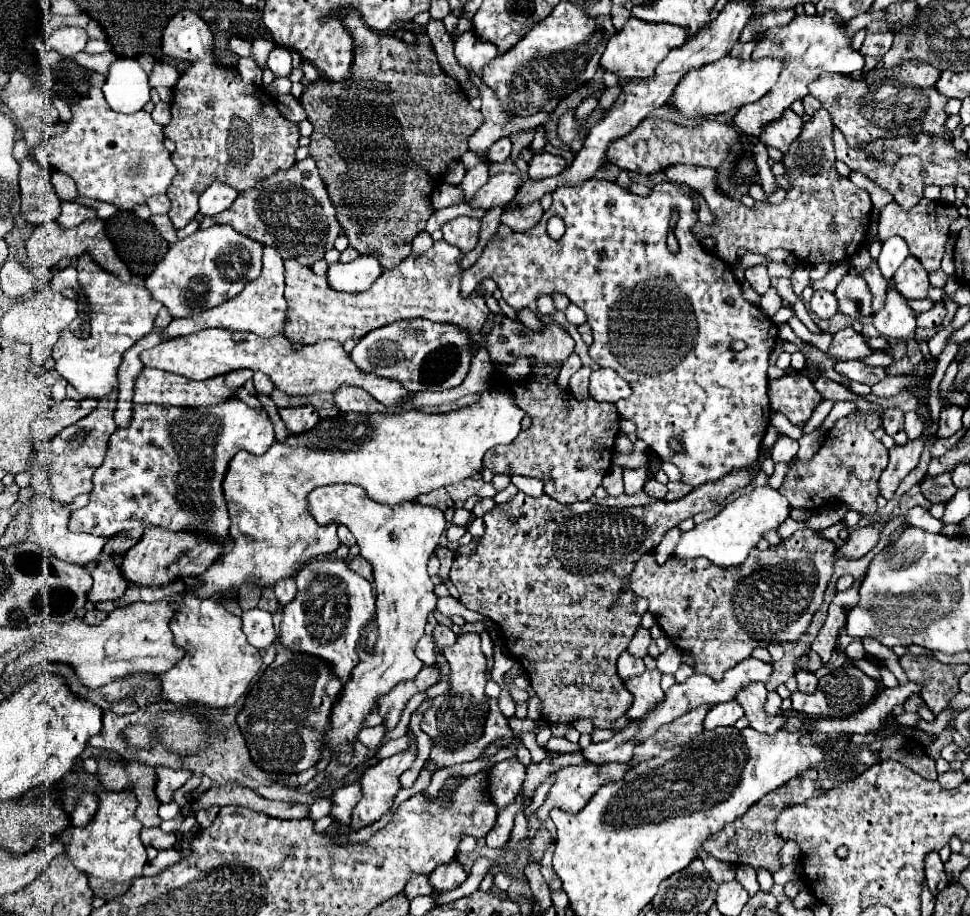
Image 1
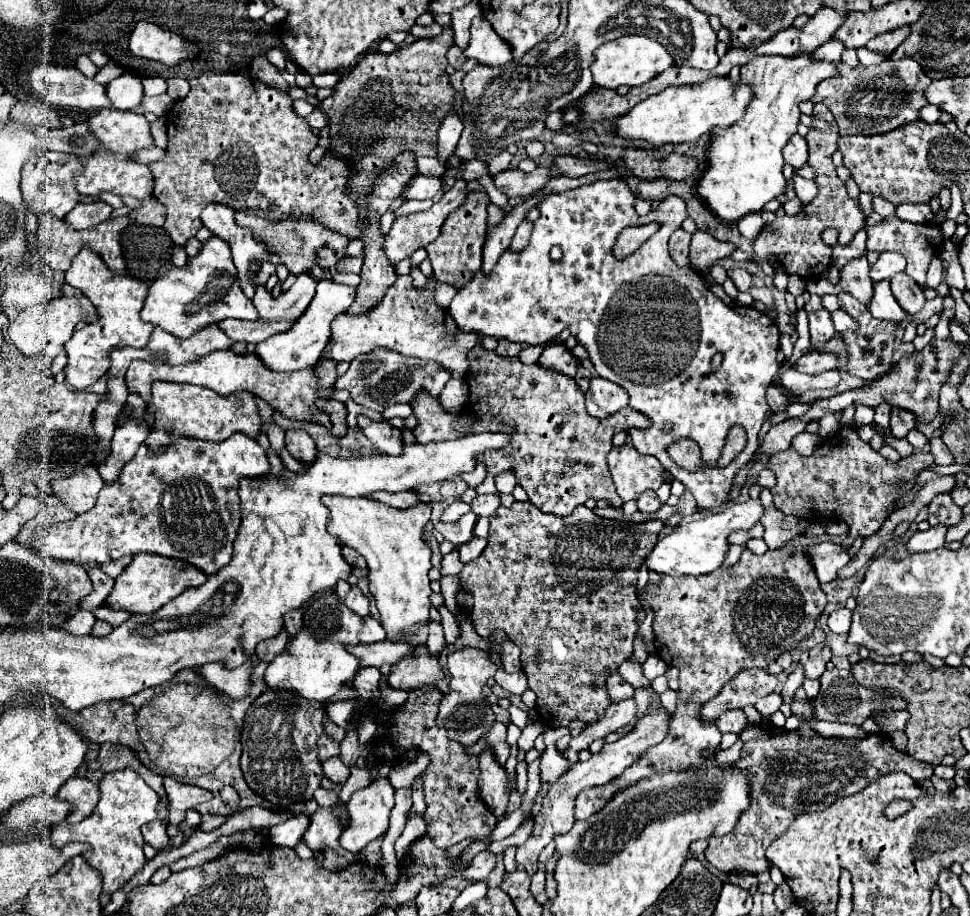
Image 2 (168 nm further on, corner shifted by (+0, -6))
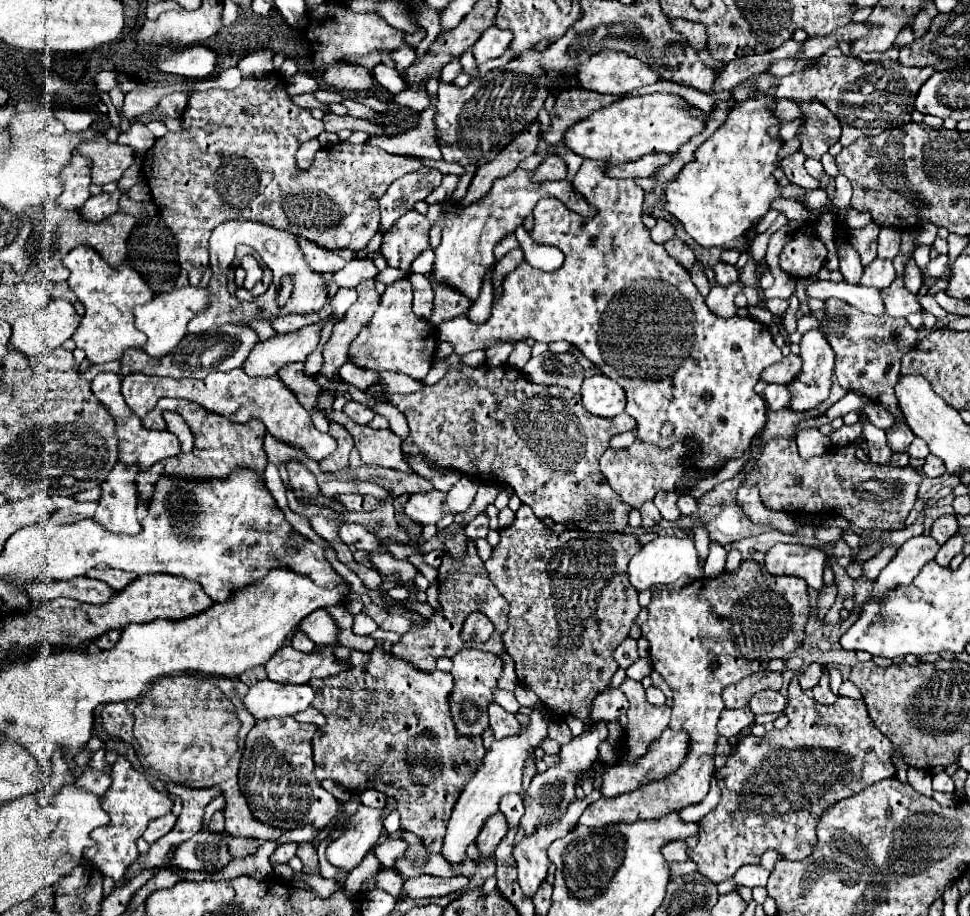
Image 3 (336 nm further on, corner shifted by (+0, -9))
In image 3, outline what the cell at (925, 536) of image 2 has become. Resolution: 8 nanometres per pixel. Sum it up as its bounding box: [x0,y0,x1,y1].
[873,536,939,598]

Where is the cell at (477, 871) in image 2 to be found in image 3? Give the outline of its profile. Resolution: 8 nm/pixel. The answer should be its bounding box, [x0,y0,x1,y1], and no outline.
[401,874,469,900]

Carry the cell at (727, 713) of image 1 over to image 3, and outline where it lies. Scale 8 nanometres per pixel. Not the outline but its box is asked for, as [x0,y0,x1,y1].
[717,706,755,738]

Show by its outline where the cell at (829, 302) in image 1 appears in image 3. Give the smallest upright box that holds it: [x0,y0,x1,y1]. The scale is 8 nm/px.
[791,328,835,410]

